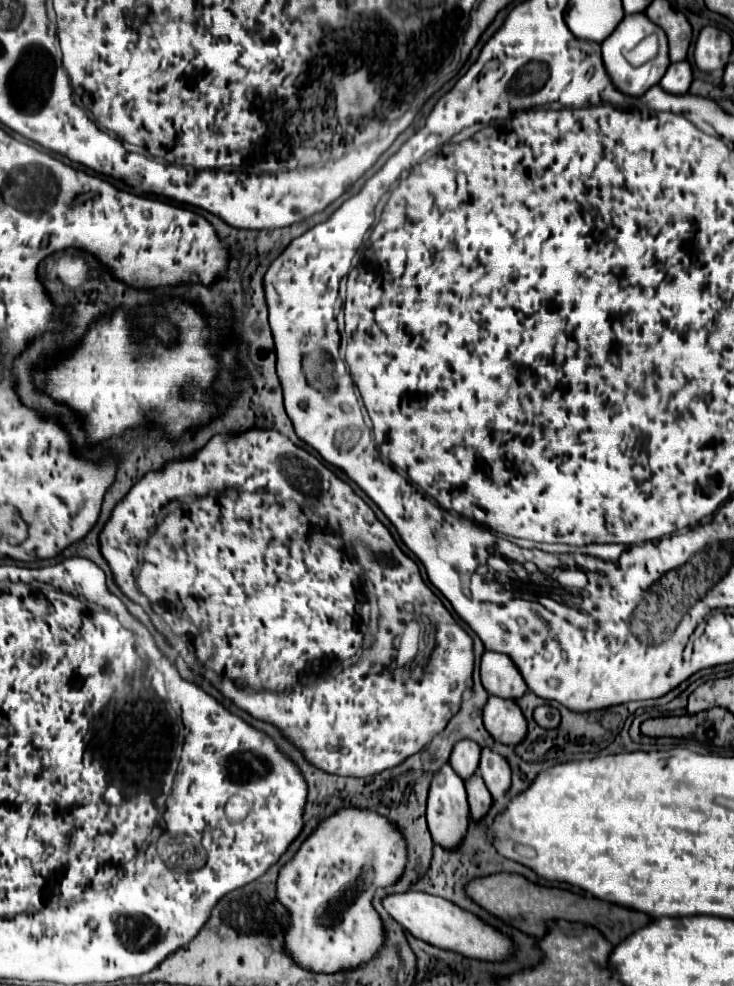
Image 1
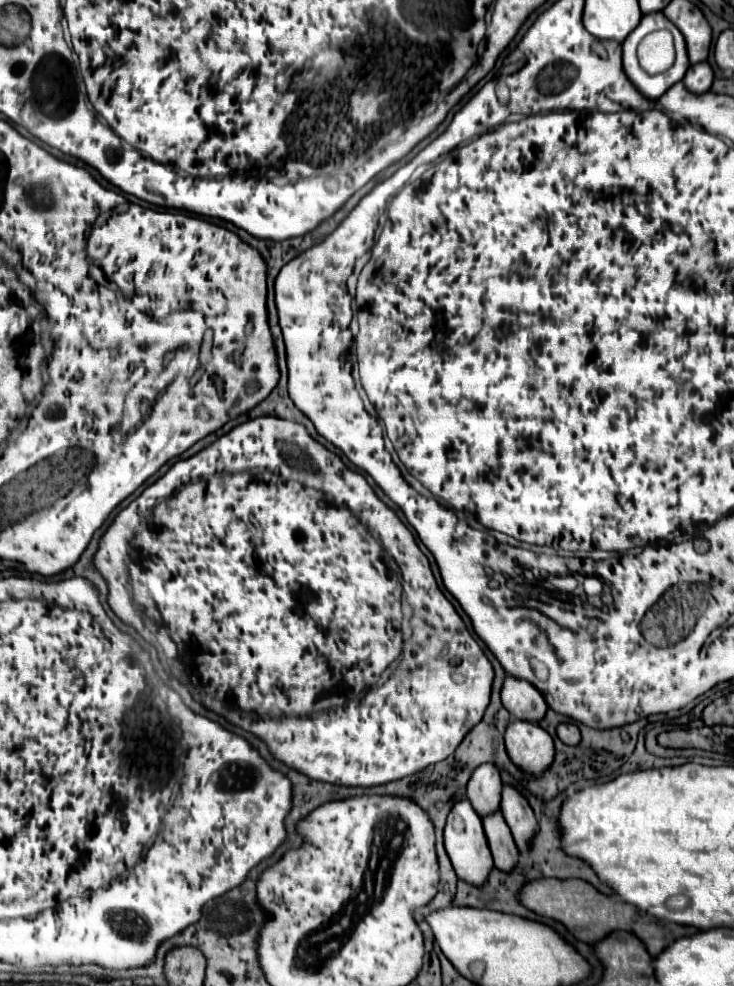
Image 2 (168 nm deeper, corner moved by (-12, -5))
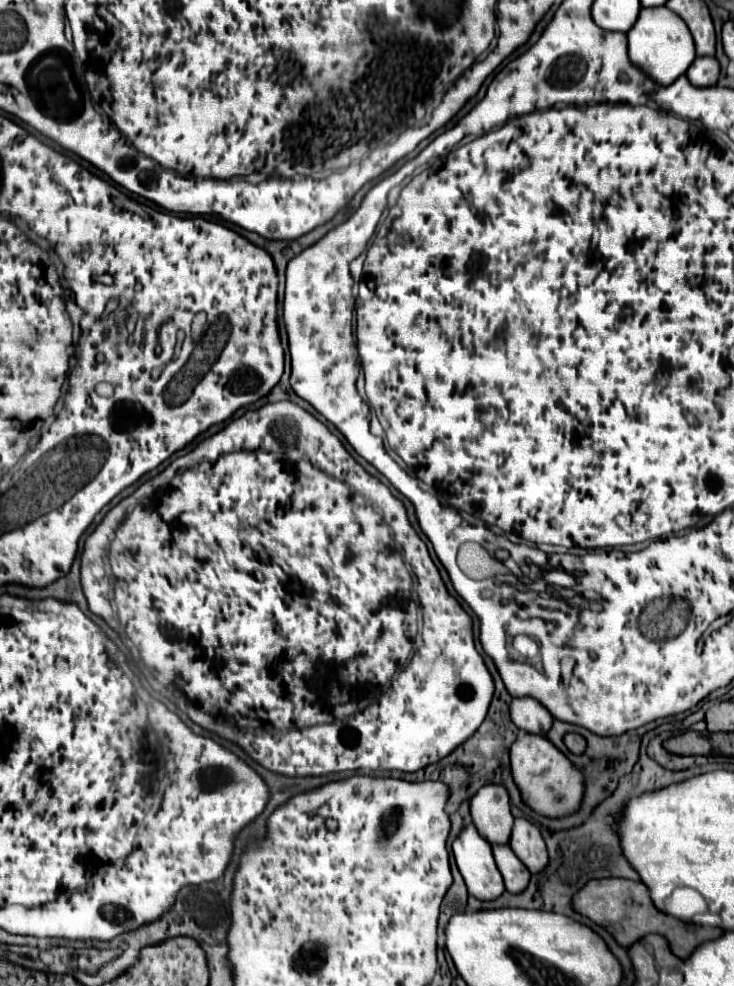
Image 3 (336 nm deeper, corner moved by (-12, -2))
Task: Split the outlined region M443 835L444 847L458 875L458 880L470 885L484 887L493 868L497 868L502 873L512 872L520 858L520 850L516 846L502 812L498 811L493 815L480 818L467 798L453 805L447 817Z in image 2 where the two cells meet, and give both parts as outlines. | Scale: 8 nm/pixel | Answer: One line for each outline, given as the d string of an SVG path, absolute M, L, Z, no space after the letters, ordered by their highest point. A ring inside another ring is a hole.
M463 798L453 805L447 817L443 835L444 847L450 858L450 862L452 862L454 871L458 875L458 880L465 881L477 887L484 887L495 866L488 841L485 837L482 818L474 811L467 798Z
M502 812L487 815L482 818L482 821L495 868L502 873L512 872L519 861L520 850L516 846Z

